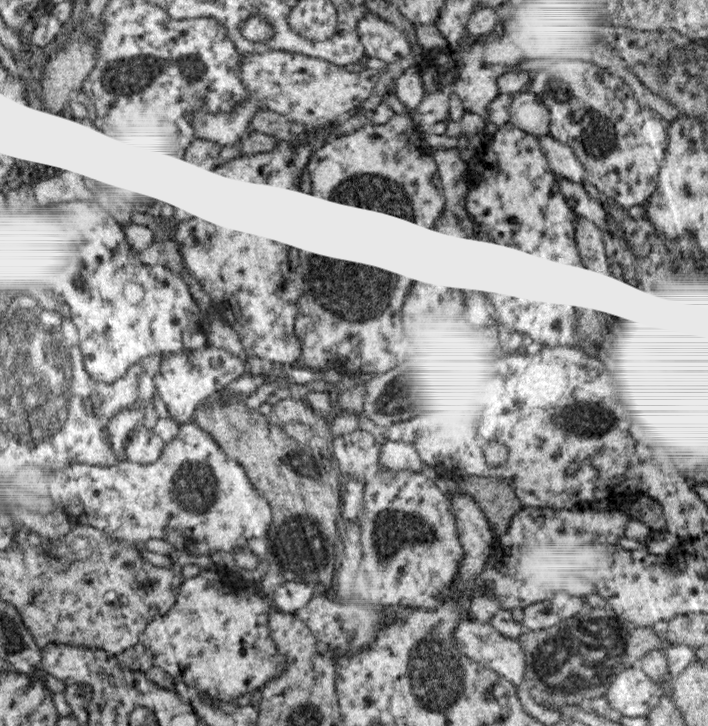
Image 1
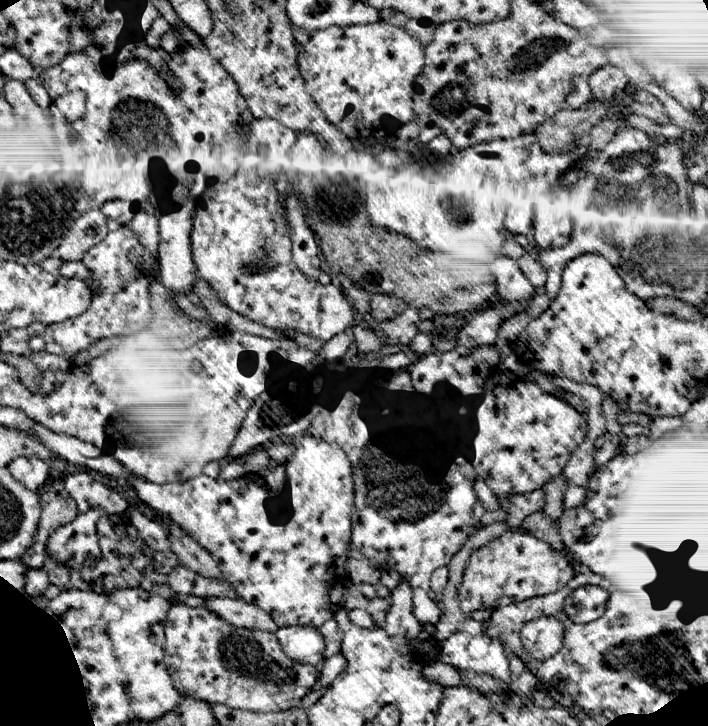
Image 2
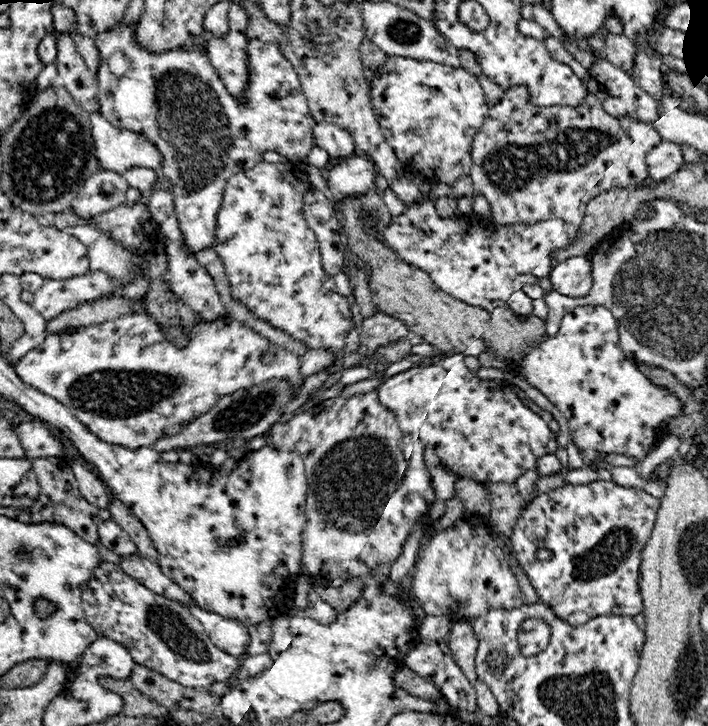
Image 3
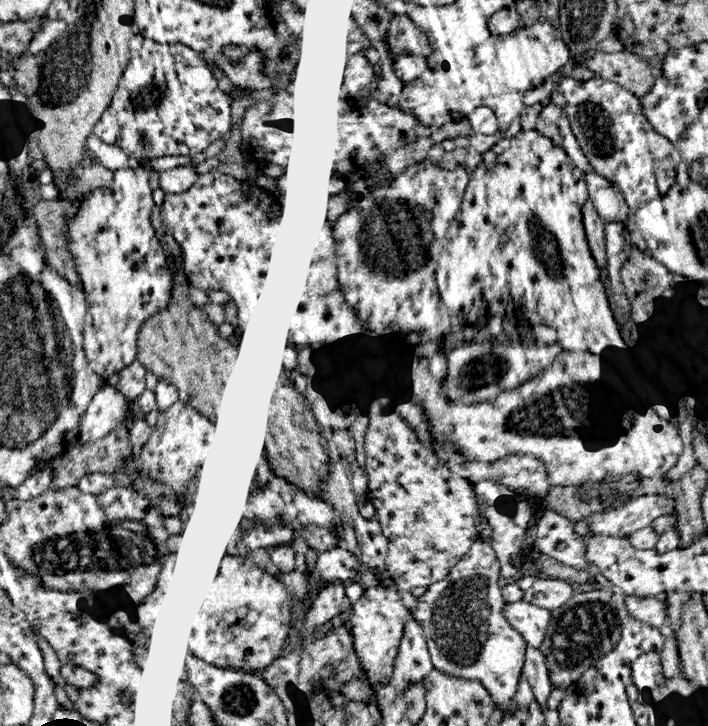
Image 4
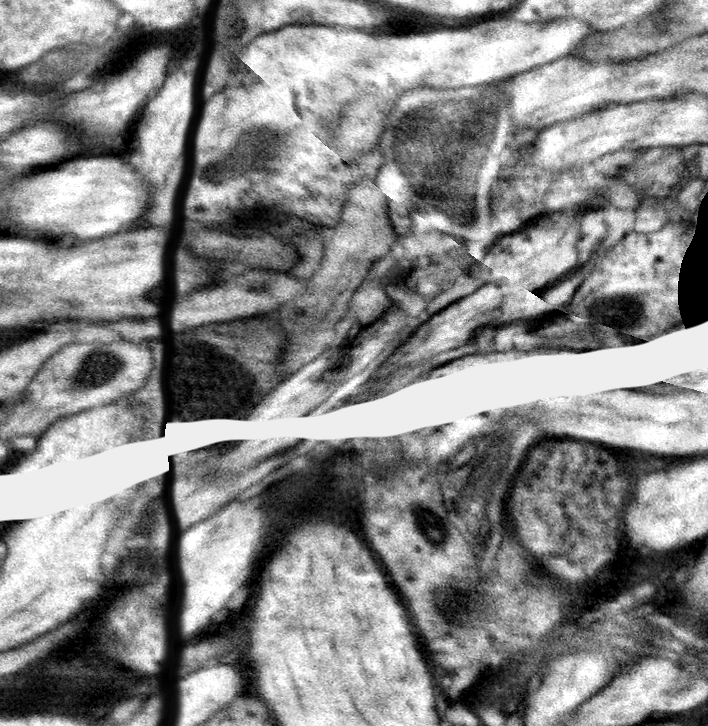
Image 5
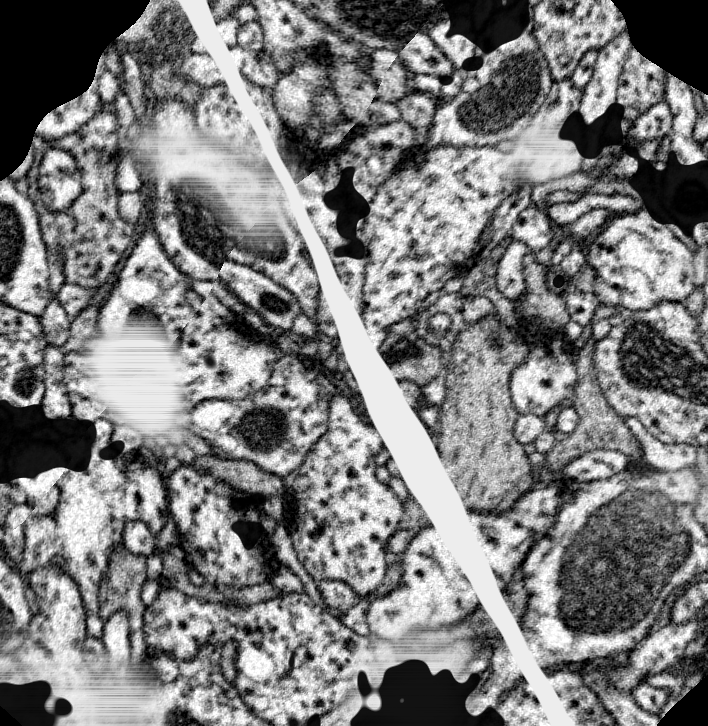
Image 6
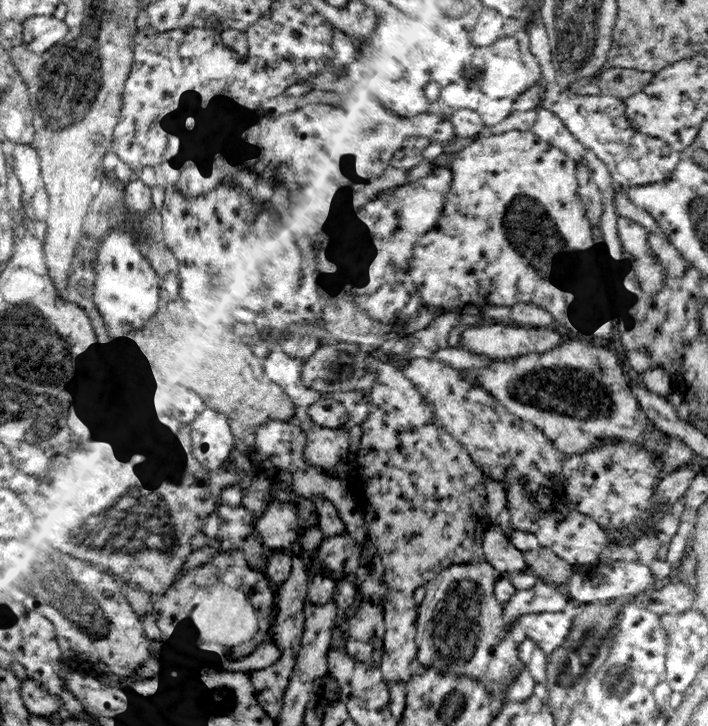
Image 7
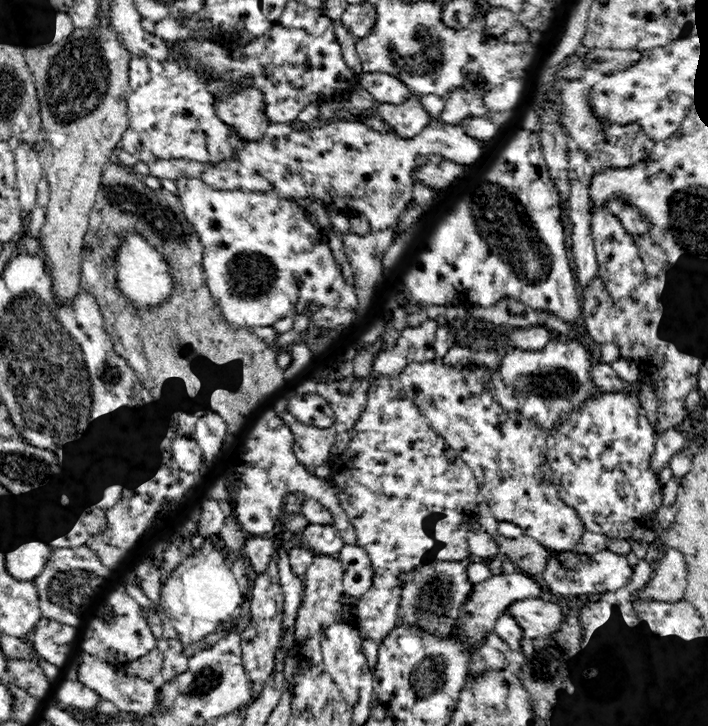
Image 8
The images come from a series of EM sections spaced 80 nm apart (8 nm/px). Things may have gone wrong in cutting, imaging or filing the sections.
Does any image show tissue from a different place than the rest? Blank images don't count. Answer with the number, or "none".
5

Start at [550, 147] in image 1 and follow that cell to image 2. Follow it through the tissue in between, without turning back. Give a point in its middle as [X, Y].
[238, 613]

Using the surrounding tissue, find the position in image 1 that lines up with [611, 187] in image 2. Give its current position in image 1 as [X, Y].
[31, 437]

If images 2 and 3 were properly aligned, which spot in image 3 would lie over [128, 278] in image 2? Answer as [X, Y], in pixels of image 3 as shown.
[138, 248]

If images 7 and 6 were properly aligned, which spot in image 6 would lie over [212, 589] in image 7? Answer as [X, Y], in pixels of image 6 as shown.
[632, 281]

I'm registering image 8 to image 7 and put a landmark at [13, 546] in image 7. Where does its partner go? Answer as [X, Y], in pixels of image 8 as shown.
[65, 555]

